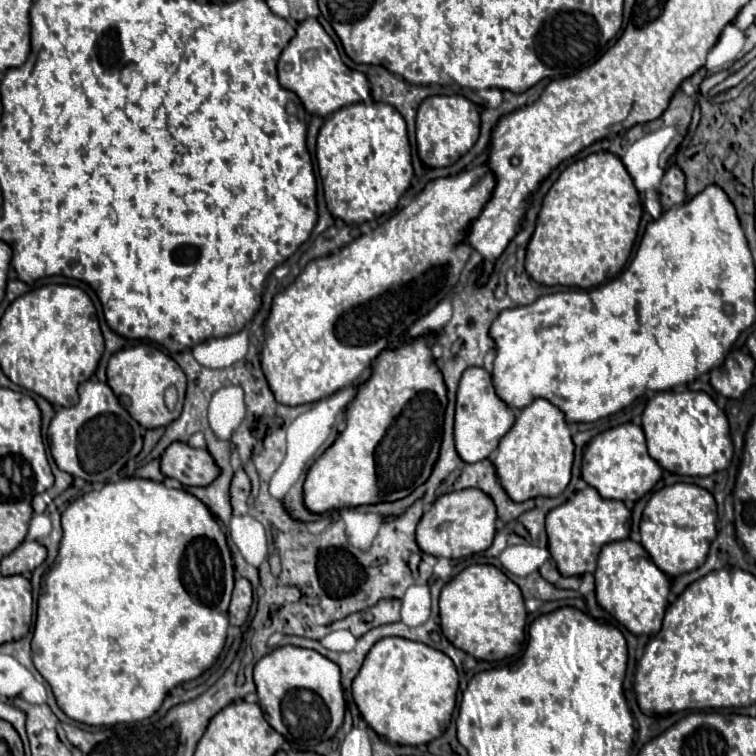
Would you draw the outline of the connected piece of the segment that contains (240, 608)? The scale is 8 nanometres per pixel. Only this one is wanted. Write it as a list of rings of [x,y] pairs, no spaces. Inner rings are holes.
[[[238,576],[232,592],[232,602],[230,602],[230,624],[242,626],[248,618],[250,606],[252,606],[252,586],[246,578]]]

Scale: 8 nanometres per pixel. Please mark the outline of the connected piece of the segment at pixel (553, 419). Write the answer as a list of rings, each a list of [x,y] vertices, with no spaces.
[[[534,400],[530,406],[518,412],[514,426],[500,440],[496,450],[496,476],[500,486],[514,502],[546,496],[556,498],[570,482],[570,468],[574,460],[574,444],[564,414],[548,400]]]

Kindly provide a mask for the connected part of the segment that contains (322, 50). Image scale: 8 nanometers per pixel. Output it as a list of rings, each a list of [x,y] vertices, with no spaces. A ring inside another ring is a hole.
[[[304,20],[296,28],[296,36],[284,48],[278,60],[278,80],[286,90],[296,92],[306,112],[326,118],[342,106],[364,102],[370,104],[370,84],[362,72],[350,70],[332,42],[332,38],[324,32],[318,20]]]

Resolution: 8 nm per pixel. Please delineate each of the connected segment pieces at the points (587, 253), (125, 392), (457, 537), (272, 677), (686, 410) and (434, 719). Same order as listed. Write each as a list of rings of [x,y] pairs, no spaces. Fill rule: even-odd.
[[[596,152],[582,160],[576,160],[562,170],[558,180],[544,196],[536,232],[526,252],[526,272],[538,284],[544,286],[572,286],[590,290],[604,282],[610,282],[622,272],[624,264],[628,262],[640,218],[642,218],[640,194],[636,192],[636,186],[632,184],[632,178],[628,176],[618,156],[610,152]]]
[[[138,344],[132,348],[124,348],[118,354],[114,354],[108,362],[108,386],[116,392],[116,398],[128,412],[132,412],[132,418],[144,426],[144,428],[158,428],[168,426],[172,420],[180,416],[182,400],[186,392],[186,376],[182,368],[162,350],[146,344]],[[174,386],[178,390],[178,404],[174,412],[170,412],[164,404],[164,392],[166,388]]]
[[[466,488],[464,492],[450,492],[440,496],[430,510],[424,512],[416,528],[416,542],[424,554],[436,558],[464,558],[476,552],[484,552],[496,534],[496,508],[490,496],[484,496],[478,488]]]
[[[280,646],[260,658],[254,666],[258,704],[266,722],[280,732],[290,744],[312,750],[318,742],[330,740],[344,720],[344,692],[340,668],[314,650]]]
[[[658,392],[642,414],[648,454],[668,472],[682,476],[710,476],[730,466],[732,440],[726,414],[706,392]]]
[[[384,638],[372,646],[352,682],[354,702],[366,724],[394,744],[428,744],[450,724],[456,706],[458,672],[440,650],[404,638]]]

